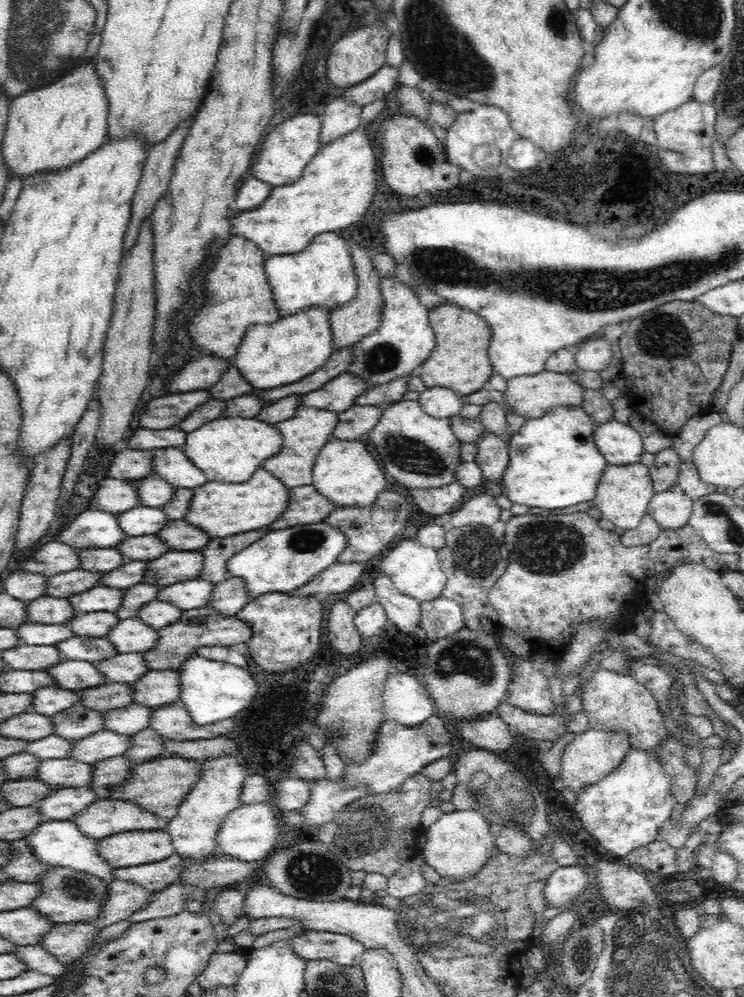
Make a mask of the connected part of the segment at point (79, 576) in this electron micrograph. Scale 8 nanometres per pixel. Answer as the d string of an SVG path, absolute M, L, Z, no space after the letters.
M78 568L49 576L46 579L45 594L58 598L67 598L67 596L80 594L98 585L101 585L100 572L90 572Z

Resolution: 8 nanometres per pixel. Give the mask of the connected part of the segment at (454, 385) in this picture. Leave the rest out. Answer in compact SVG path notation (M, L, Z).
M454 303L436 306L429 312L430 326L435 334L435 346L428 360L414 373L422 378L428 387L442 386L458 393L459 397L472 394L483 388L494 372L488 348L491 328L478 313L466 310Z

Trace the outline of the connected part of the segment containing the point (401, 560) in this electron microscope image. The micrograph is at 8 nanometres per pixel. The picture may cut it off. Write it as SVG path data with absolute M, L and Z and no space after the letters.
M402 539L394 548L386 550L373 567L390 577L398 591L410 595L420 601L420 604L440 597L447 581L446 573L442 570L437 557L437 550L428 548L415 539Z

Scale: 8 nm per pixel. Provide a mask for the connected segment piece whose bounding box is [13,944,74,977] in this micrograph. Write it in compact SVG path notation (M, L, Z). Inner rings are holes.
M17 945L14 950L16 955L30 970L47 974L48 976L62 976L66 971L72 970L74 966L62 964L55 956L50 955L46 949L38 945Z

